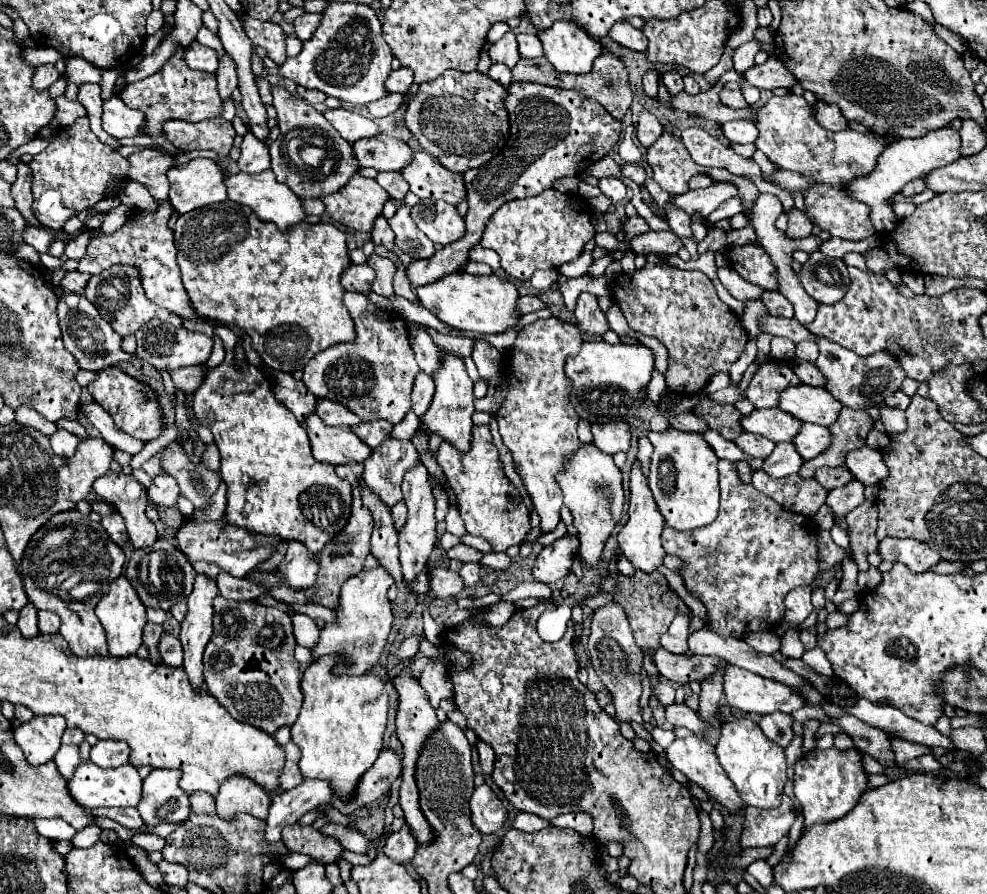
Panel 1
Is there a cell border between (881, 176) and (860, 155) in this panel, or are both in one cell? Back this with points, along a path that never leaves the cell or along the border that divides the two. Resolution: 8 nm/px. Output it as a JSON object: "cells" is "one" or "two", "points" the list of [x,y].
{"cells":"two","points":[[848,182],[872,172],[873,168],[876,167],[877,156],[880,156],[881,150],[885,147],[885,144],[888,144]]}

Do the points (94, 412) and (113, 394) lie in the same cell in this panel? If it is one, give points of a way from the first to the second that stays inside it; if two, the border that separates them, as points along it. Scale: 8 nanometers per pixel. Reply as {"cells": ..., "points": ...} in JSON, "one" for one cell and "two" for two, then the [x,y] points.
{"cells":"two","points":[[94,401],[102,406],[102,409],[114,420],[118,429],[145,442]]}

